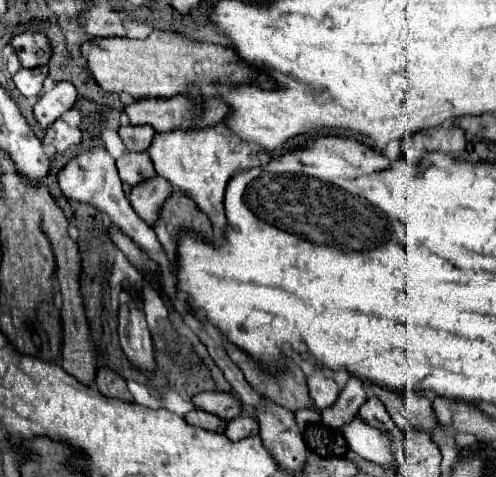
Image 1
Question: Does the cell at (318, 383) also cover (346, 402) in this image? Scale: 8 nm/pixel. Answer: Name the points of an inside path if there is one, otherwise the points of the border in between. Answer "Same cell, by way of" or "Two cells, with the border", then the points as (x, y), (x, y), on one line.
Two cells, with the border (319, 411), (324, 410), (324, 408), (332, 406), (333, 403), (336, 403), (337, 397), (340, 395), (341, 387)

